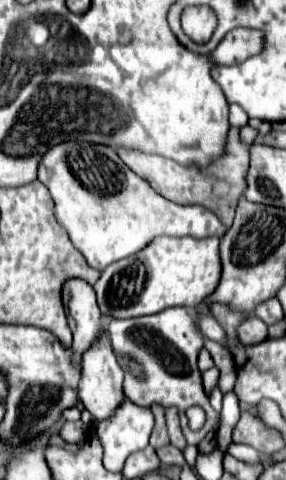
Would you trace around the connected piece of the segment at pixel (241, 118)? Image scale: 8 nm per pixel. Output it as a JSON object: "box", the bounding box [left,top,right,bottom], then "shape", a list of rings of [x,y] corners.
{"box":[230,104,248,128],"shape":[[[230,104],[230,126],[240,128],[246,124],[248,124],[248,114],[244,112],[244,108],[238,104]]]}

